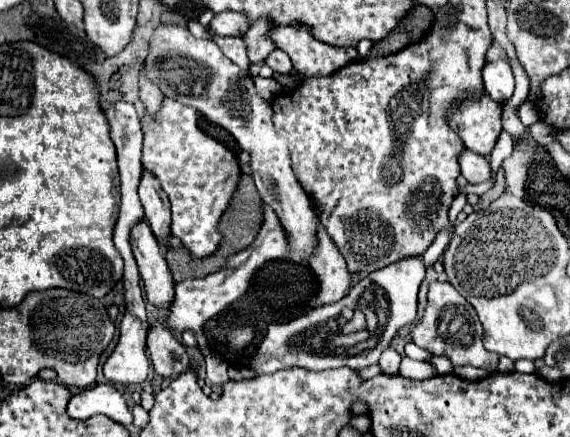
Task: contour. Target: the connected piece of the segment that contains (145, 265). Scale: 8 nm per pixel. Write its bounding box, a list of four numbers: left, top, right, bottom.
[131,221,175,309]

